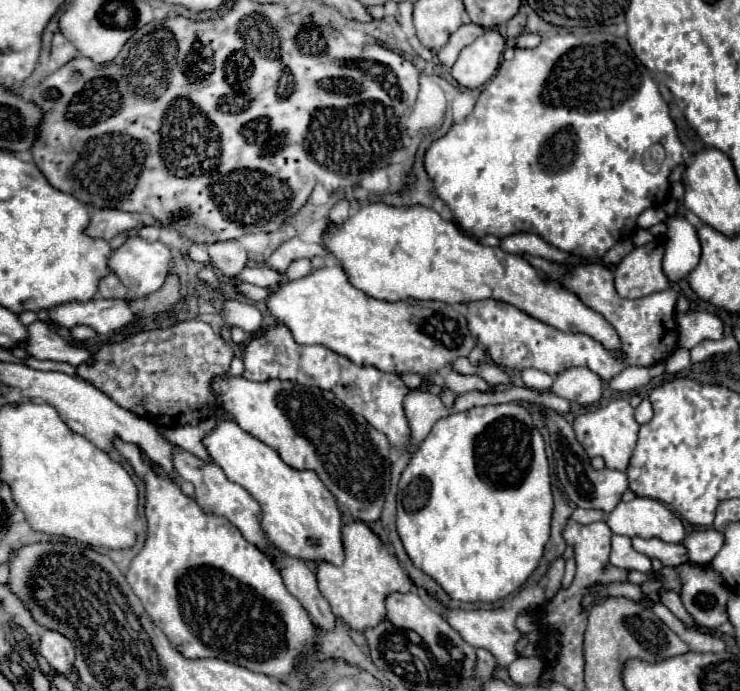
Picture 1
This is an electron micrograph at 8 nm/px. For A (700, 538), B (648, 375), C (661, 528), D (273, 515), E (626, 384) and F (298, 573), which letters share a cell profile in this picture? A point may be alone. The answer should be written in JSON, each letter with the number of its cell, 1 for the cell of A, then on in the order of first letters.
{"A":1,"B":2,"C":3,"D":4,"E":2,"F":5}

